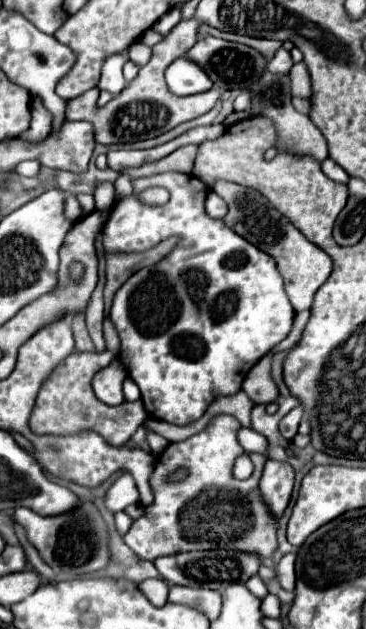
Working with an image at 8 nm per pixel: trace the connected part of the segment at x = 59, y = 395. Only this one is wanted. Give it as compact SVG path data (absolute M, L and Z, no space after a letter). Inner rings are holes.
M111 351L71 353L67 359L63 359L39 389L37 403L29 419L31 431L35 435L75 435L81 431L95 431L113 447L125 445L149 415L141 401L135 401L135 403L125 401L121 403L121 407L109 407L95 397L91 379L99 369L107 367L113 359L115 355Z

